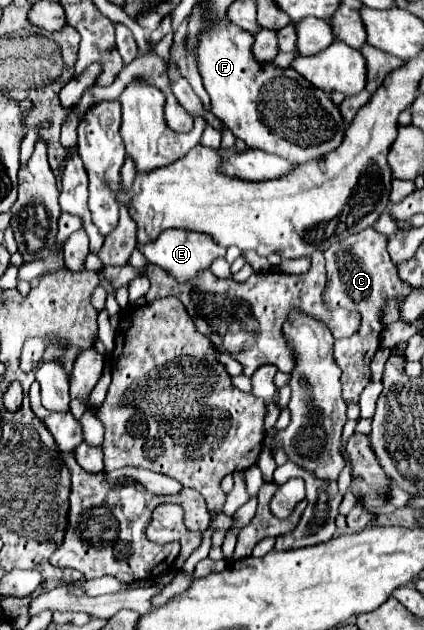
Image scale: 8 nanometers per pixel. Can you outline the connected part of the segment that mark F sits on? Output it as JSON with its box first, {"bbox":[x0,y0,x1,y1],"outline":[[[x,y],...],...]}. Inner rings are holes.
{"bbox":[196,17,346,165],"outline":[[[226,17],[220,19],[210,31],[206,31],[200,37],[196,59],[204,79],[204,89],[212,99],[212,113],[250,149],[262,149],[268,153],[282,155],[294,165],[324,157],[326,153],[336,149],[336,145],[340,145],[340,141],[344,139],[344,129],[346,129],[346,121],[338,105],[328,97],[328,93],[312,87],[310,81],[304,81],[304,77],[300,77],[300,73],[296,73],[292,67],[280,69],[274,67],[270,61],[266,63],[256,61],[252,53],[252,45],[254,45],[254,37],[242,31],[240,27],[232,25]]]}

